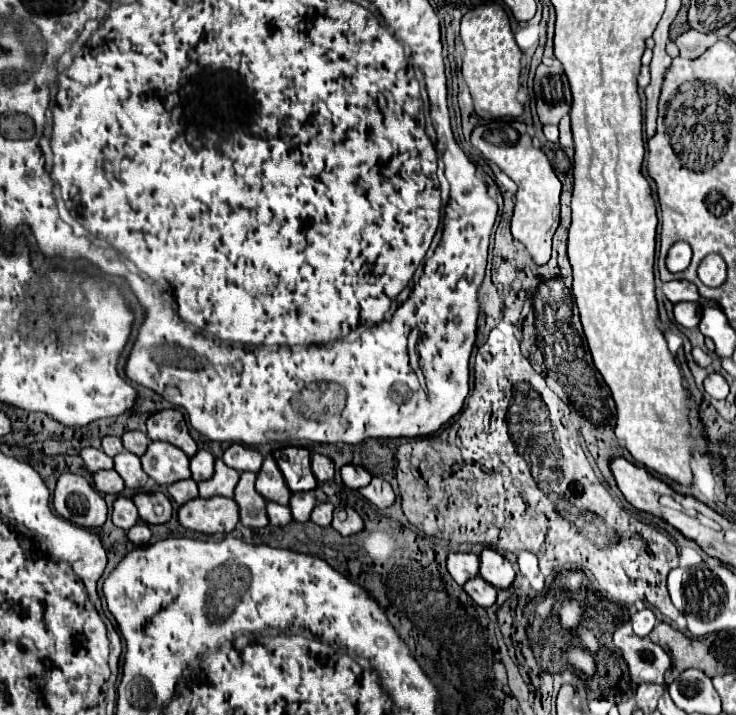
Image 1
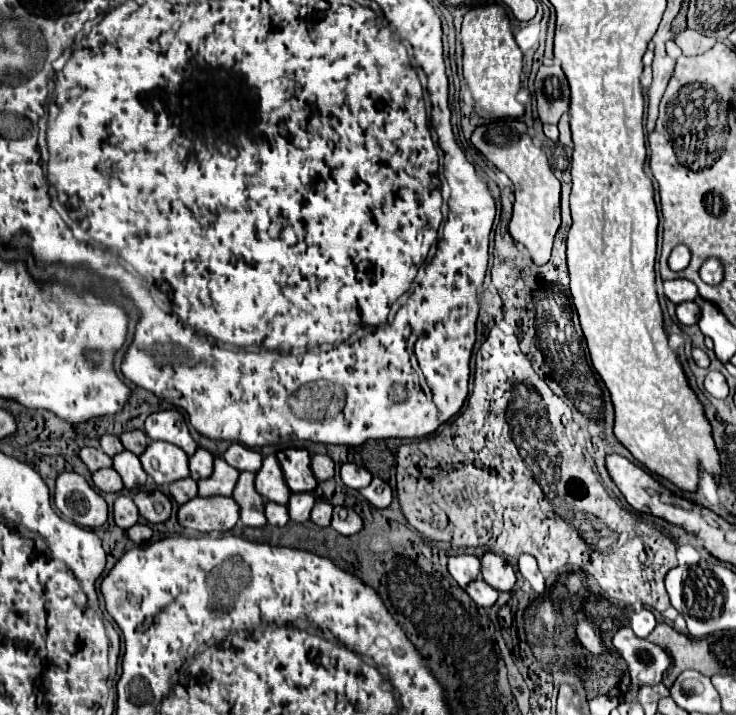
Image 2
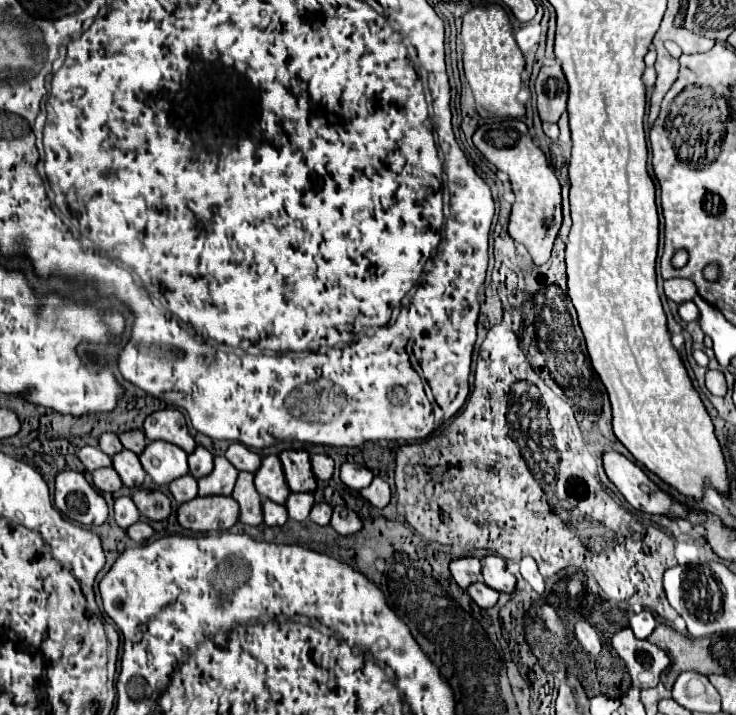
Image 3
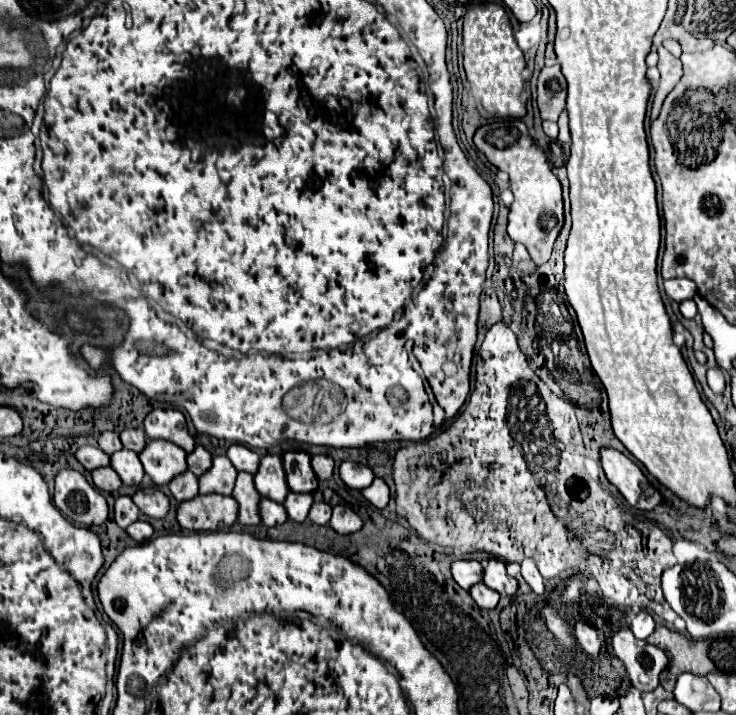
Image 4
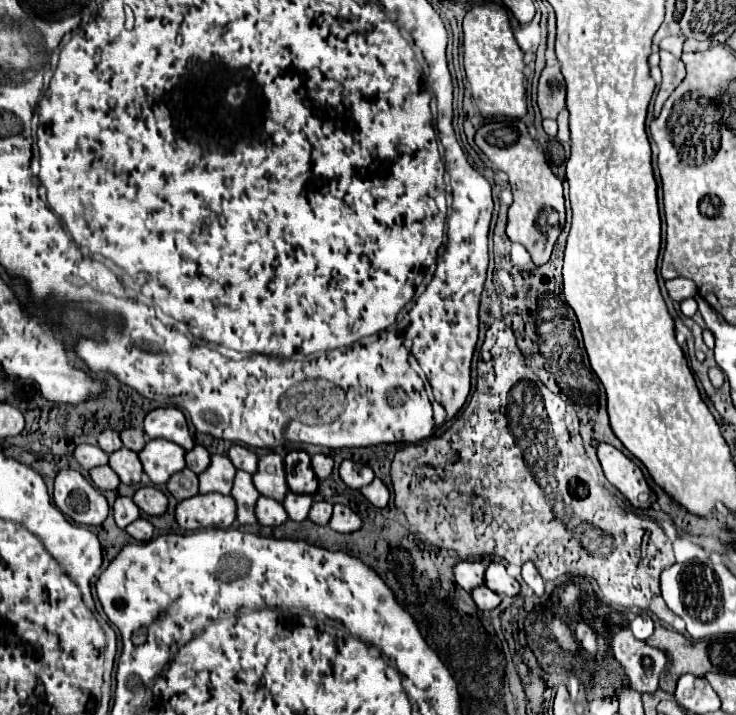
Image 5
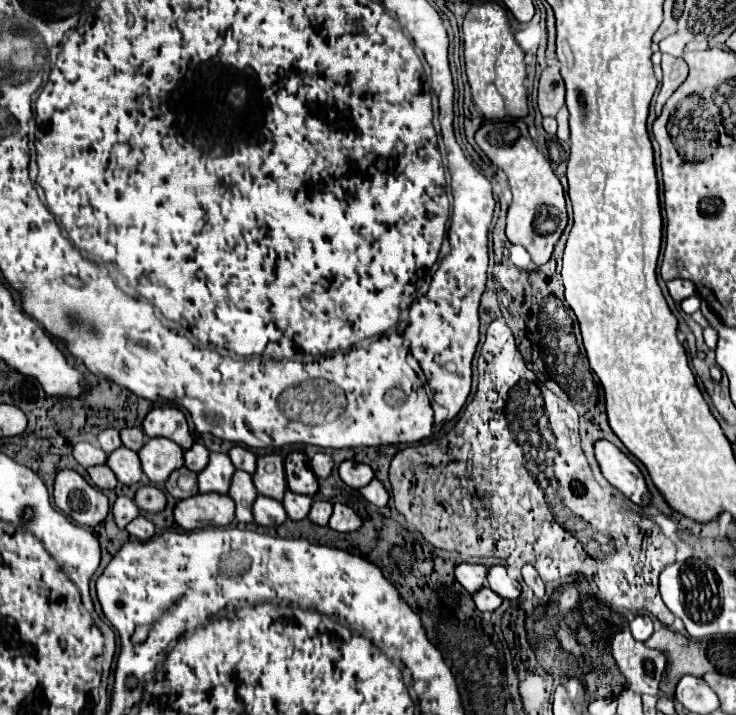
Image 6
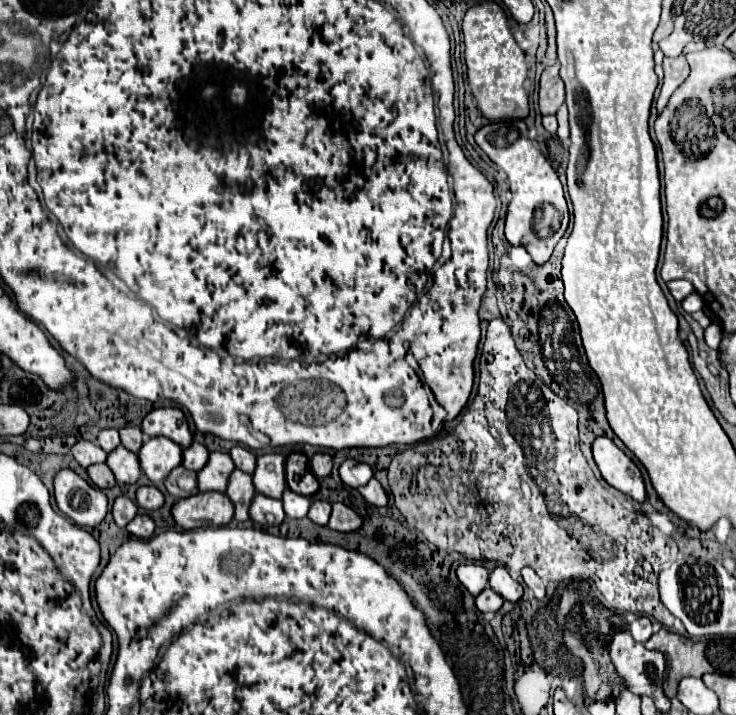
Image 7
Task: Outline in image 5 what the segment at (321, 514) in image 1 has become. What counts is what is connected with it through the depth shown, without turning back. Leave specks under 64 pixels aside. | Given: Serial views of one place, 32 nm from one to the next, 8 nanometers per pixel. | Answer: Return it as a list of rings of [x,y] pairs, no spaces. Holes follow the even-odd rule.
[[[314,502],[310,508],[310,514],[308,514],[308,518],[320,526],[328,524],[330,516],[332,516],[332,504],[328,504],[328,502]]]

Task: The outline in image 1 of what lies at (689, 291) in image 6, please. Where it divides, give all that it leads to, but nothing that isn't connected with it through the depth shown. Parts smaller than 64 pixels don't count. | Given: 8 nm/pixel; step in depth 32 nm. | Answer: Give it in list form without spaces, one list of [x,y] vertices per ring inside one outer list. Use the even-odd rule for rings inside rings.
[[[670,280],[670,282],[664,282],[662,290],[664,290],[664,296],[672,304],[678,304],[678,302],[684,302],[684,300],[700,300],[700,304],[704,304],[704,306],[714,306],[710,300],[700,298],[698,296],[698,288],[692,282],[686,282],[686,280]]]

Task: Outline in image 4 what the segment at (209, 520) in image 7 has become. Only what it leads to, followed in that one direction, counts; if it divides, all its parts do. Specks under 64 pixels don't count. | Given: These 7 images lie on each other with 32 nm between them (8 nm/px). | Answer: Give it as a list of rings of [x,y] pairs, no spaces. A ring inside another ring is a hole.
[[[206,494],[180,502],[176,510],[178,524],[186,530],[228,530],[238,516],[238,504],[232,496]]]

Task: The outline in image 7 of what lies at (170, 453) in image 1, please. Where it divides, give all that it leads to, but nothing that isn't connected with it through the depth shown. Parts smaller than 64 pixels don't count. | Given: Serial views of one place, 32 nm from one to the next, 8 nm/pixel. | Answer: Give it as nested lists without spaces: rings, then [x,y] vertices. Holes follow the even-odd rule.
[[[146,438],[140,452],[140,468],[150,478],[150,482],[164,480],[172,468],[182,462],[182,448],[170,438]]]

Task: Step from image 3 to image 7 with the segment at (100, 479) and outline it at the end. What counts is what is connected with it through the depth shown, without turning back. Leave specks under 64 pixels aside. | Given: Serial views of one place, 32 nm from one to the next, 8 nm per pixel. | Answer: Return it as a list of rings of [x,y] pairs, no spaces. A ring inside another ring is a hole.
[[[92,464],[92,466],[88,466],[86,468],[88,470],[88,476],[90,476],[90,480],[98,486],[98,488],[112,488],[114,484],[116,484],[116,480],[114,480],[114,474],[112,474],[112,470],[106,466],[106,464]]]

